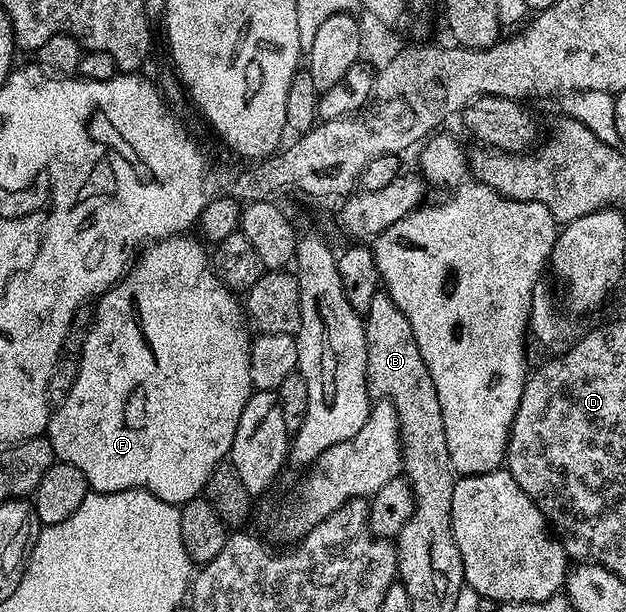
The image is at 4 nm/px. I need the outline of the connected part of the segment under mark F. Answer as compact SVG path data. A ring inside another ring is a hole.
M183 232L174 234L171 238L159 238L158 241L149 243L141 251L142 259L135 266L133 263L129 267L122 281L110 287L97 299L98 307L92 310L90 331L78 358L76 384L72 384L72 392L68 392L65 400L57 403L56 409L51 413L48 437L54 449L55 459L72 464L72 468L80 468L80 472L84 472L87 487L95 494L147 490L149 494L154 494L160 500L176 507L199 497L205 491L212 472L217 470L219 464L229 455L233 437L236 436L237 422L254 390L250 371L252 330L248 325L248 315L239 295L218 279L211 255L205 250L207 247L197 237L194 239L189 238L190 236L189 233Z

